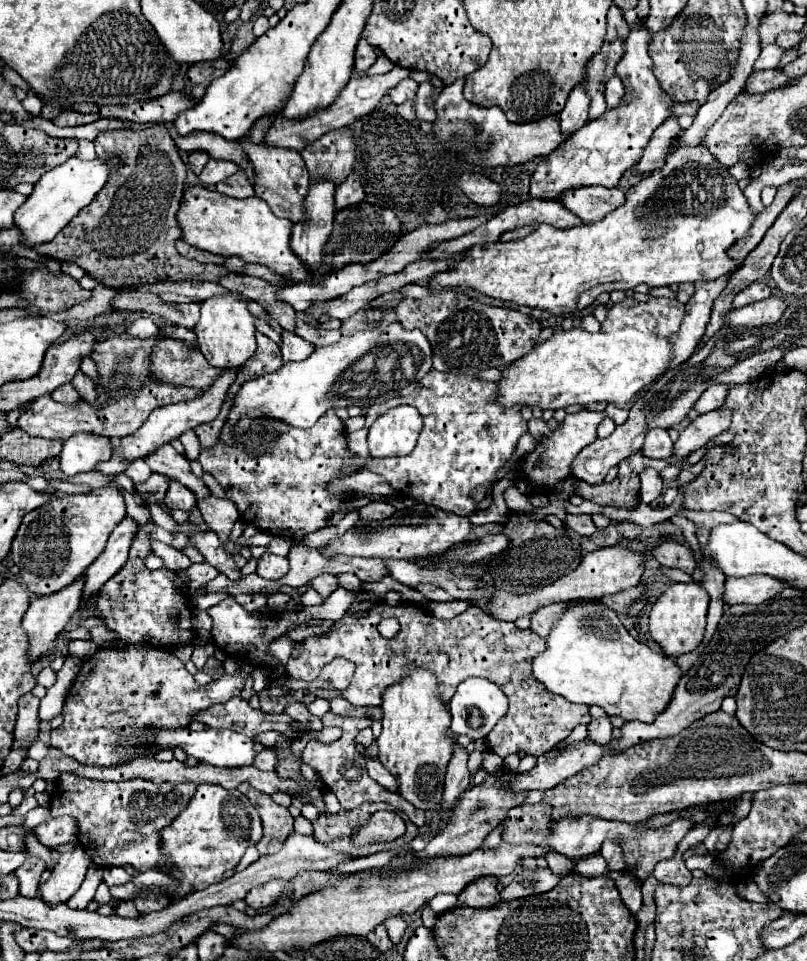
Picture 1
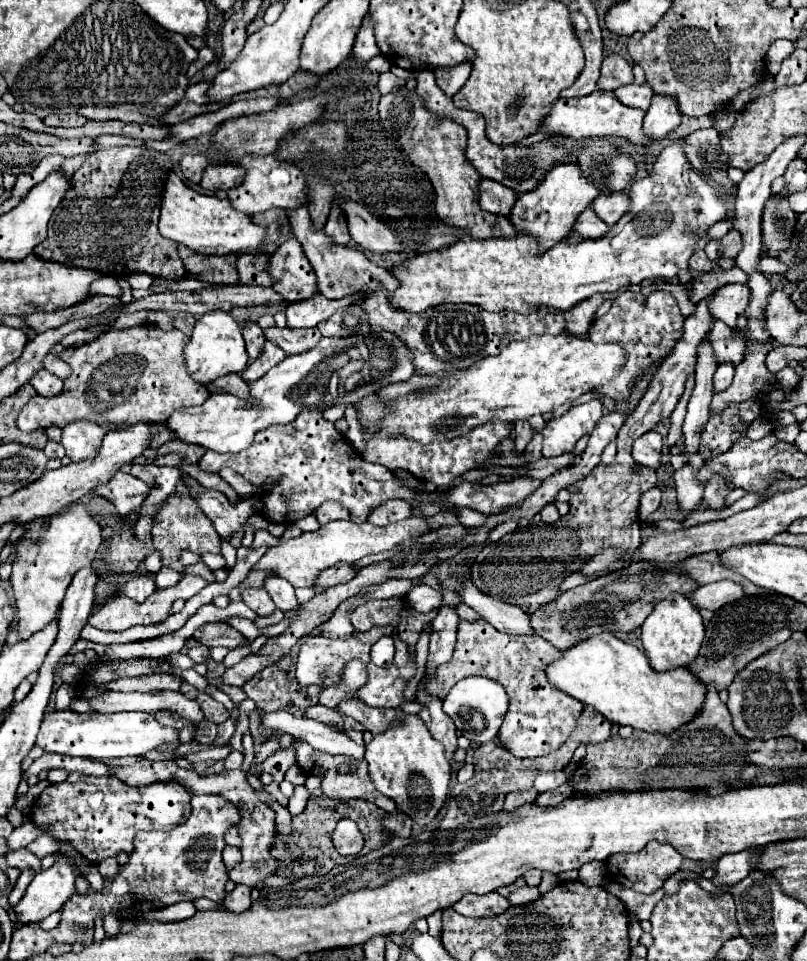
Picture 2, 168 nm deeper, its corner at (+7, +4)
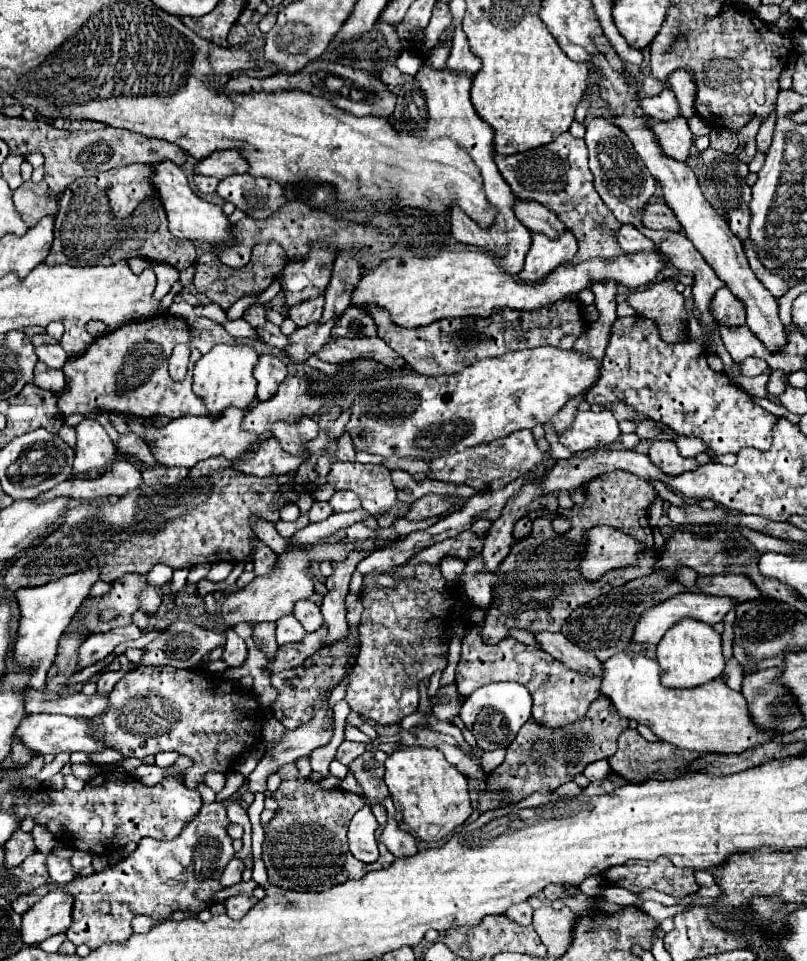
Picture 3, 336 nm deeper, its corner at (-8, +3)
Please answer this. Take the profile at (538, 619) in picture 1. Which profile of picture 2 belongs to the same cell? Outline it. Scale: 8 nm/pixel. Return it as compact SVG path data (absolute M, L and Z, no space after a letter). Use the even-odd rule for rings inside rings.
M638 561L628 565L622 571L608 573L604 577L598 577L582 587L570 589L562 593L556 601L538 607L538 611L532 613L532 627L534 631L550 641L560 651L572 649L578 641L586 641L598 633L628 633L634 631L644 623L644 619L652 613L652 609L670 597L672 593L688 595L696 591L700 585L690 579L684 573L672 573L664 571L648 561Z

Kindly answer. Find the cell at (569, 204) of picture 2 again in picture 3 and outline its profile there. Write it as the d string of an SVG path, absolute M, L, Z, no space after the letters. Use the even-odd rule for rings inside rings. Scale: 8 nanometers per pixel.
M565 228L559 238L547 238L545 234L533 234L531 250L525 256L525 266L519 272L523 280L541 280L547 276L555 266L563 262L571 262L577 252L577 238L575 234Z

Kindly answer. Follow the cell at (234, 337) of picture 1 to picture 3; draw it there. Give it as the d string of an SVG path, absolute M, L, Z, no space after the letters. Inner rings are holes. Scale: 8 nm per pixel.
M215 344L207 354L203 354L199 358L199 362L195 364L195 370L193 370L193 392L197 396L201 396L209 408L209 416L217 416L221 414L227 406L237 406L237 408L247 408L253 398L255 398L255 376L253 376L253 370L257 366L257 360L259 360L259 354L255 352L255 348L251 344Z

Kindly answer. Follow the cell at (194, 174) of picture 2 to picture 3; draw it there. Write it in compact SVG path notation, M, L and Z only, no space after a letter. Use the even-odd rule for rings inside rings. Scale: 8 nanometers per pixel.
M195 174L195 184L197 184L197 188L203 192L203 194L207 194L207 192L215 192L217 190L217 184L219 184L219 180L217 178L211 178L211 176L203 176L203 174Z

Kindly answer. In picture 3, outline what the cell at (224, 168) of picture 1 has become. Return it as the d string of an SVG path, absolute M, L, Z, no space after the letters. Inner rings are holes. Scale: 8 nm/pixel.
M233 174L231 178L223 178L217 186L217 194L253 218L267 218L285 204L281 184L251 174Z

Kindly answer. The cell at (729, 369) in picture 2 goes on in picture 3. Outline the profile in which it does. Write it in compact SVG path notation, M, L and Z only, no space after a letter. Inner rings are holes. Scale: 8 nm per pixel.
M745 358L741 364L739 364L739 372L741 376L759 376L767 370L767 362L761 360L761 358Z

